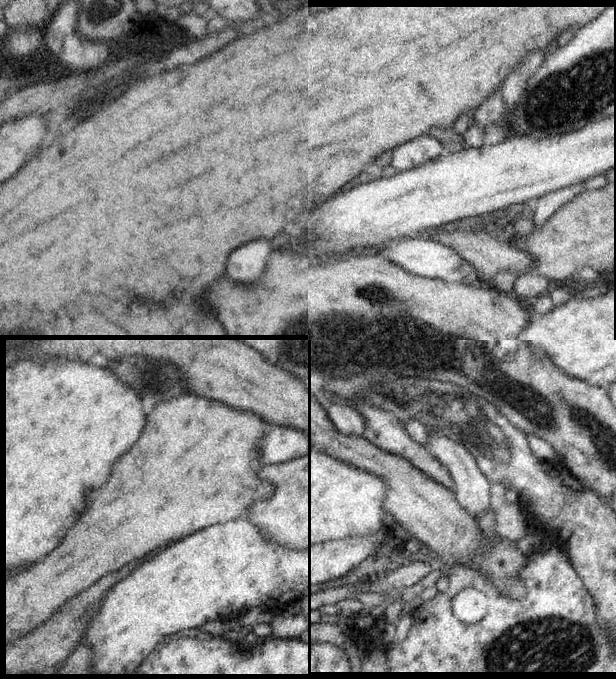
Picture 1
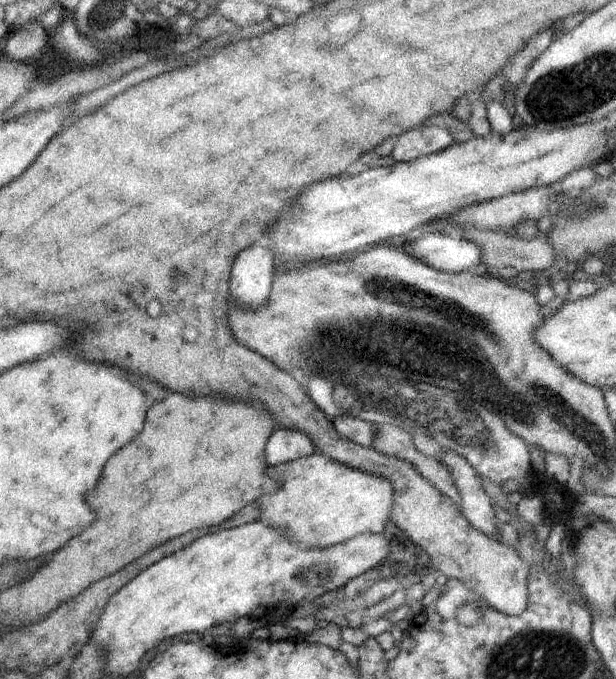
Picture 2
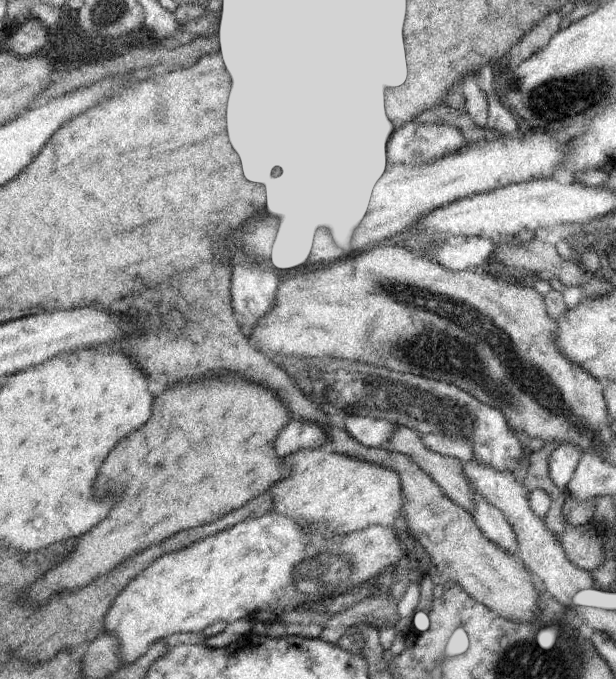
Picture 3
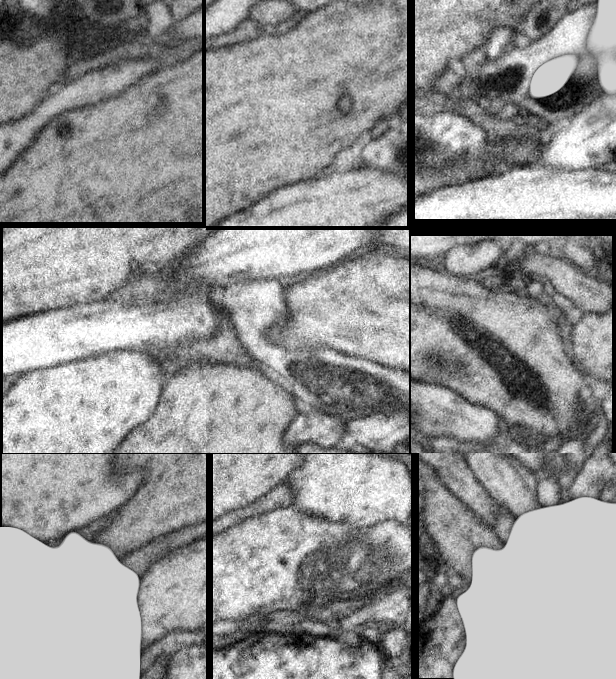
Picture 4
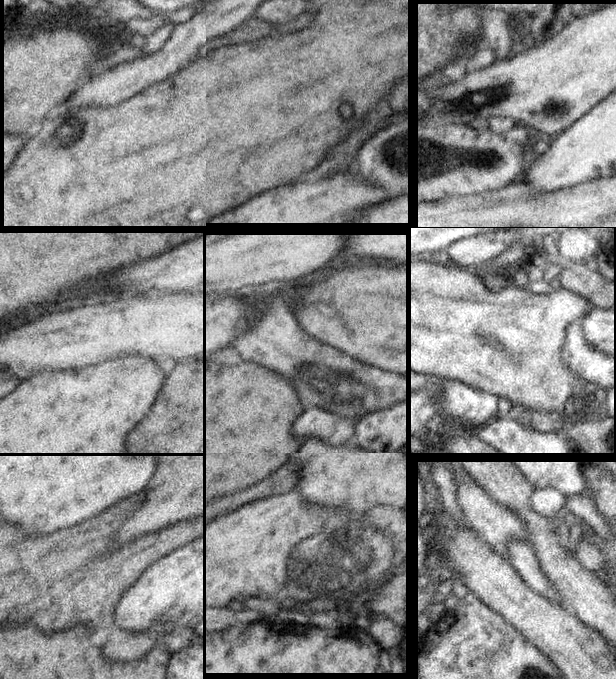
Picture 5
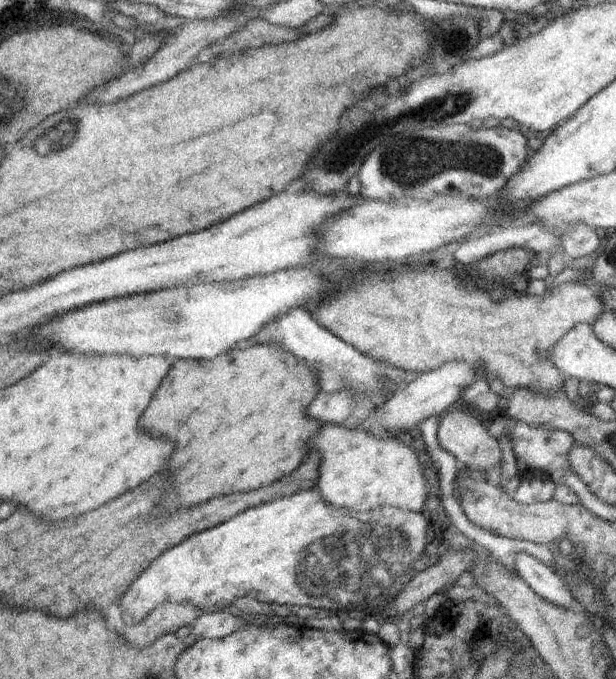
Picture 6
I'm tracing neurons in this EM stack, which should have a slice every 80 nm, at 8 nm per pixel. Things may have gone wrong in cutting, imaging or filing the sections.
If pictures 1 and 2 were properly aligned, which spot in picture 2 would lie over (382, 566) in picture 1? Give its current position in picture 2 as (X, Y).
(379, 574)

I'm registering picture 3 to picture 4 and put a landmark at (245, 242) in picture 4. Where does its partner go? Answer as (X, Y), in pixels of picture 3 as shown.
(247, 239)

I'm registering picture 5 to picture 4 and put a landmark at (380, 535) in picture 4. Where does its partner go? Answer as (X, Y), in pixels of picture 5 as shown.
(368, 527)

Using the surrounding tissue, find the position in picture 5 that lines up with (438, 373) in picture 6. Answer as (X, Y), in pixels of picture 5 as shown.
(435, 374)

